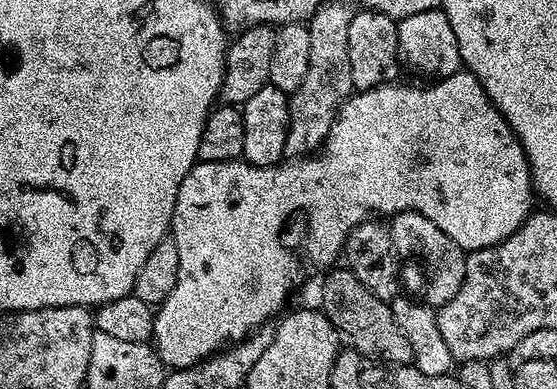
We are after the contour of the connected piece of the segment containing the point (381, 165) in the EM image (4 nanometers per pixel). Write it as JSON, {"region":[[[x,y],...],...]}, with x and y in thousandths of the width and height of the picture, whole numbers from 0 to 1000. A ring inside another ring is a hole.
{"region":[[[826,183],[783,206],[768,229],[743,229],[738,219],[716,219],[718,213],[697,213],[679,219],[673,229],[654,229],[632,237],[609,280],[609,296],[601,303],[598,326],[591,337],[583,365],[583,380],[576,398],[553,398],[535,409],[517,411],[513,419],[492,424],[447,424],[442,414],[357,414],[336,442],[325,481],[318,491],[318,522],[307,555],[305,607],[318,625],[318,728],[311,748],[284,787],[278,807],[278,851],[275,887],[285,910],[285,925],[294,941],[309,951],[336,949],[343,938],[355,938],[359,928],[370,928],[373,918],[395,905],[409,882],[427,879],[438,861],[467,843],[508,781],[530,733],[530,699],[535,697],[537,661],[522,632],[522,620],[508,609],[530,578],[535,558],[551,566],[551,612],[544,620],[544,640],[562,668],[594,671],[601,658],[618,648],[623,609],[634,589],[645,581],[646,568],[666,553],[707,553],[727,542],[749,542],[777,573],[813,625],[820,625],[833,645],[847,640],[869,640],[880,630],[899,625],[914,604],[921,604],[943,573],[943,563],[957,545],[953,506],[957,509],[957,468],[953,432],[946,416],[946,401],[939,373],[928,357],[928,347],[914,326],[914,316],[899,296],[899,285],[878,254],[878,244],[867,231],[864,211],[849,190]]]}

